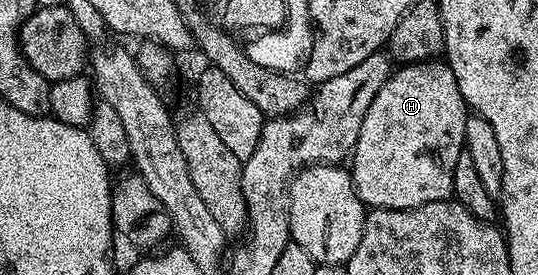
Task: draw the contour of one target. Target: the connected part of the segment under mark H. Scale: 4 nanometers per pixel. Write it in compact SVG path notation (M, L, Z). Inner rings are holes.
M430 61L398 66L383 89L375 93L375 101L371 101L371 109L367 109L363 117L357 143L353 146L353 184L366 208L386 207L406 211L450 198L453 193L455 161L459 161L465 146L466 118L463 93L459 93L459 81L455 81L455 73L451 73L448 63Z

